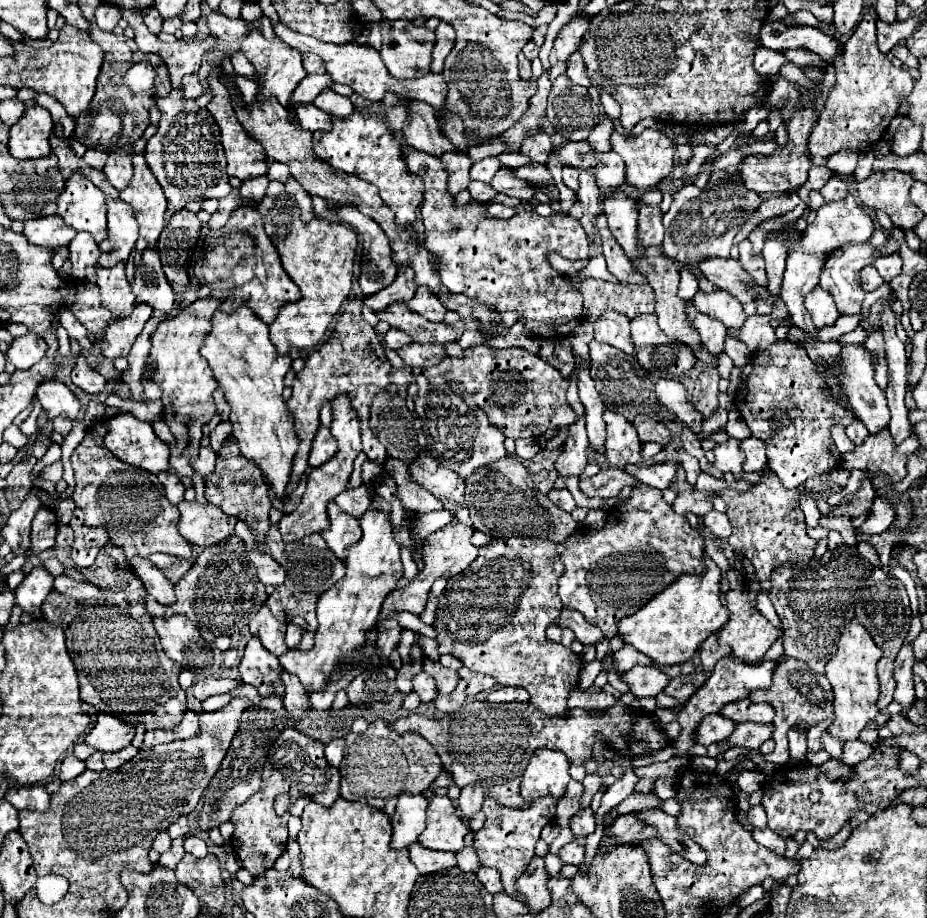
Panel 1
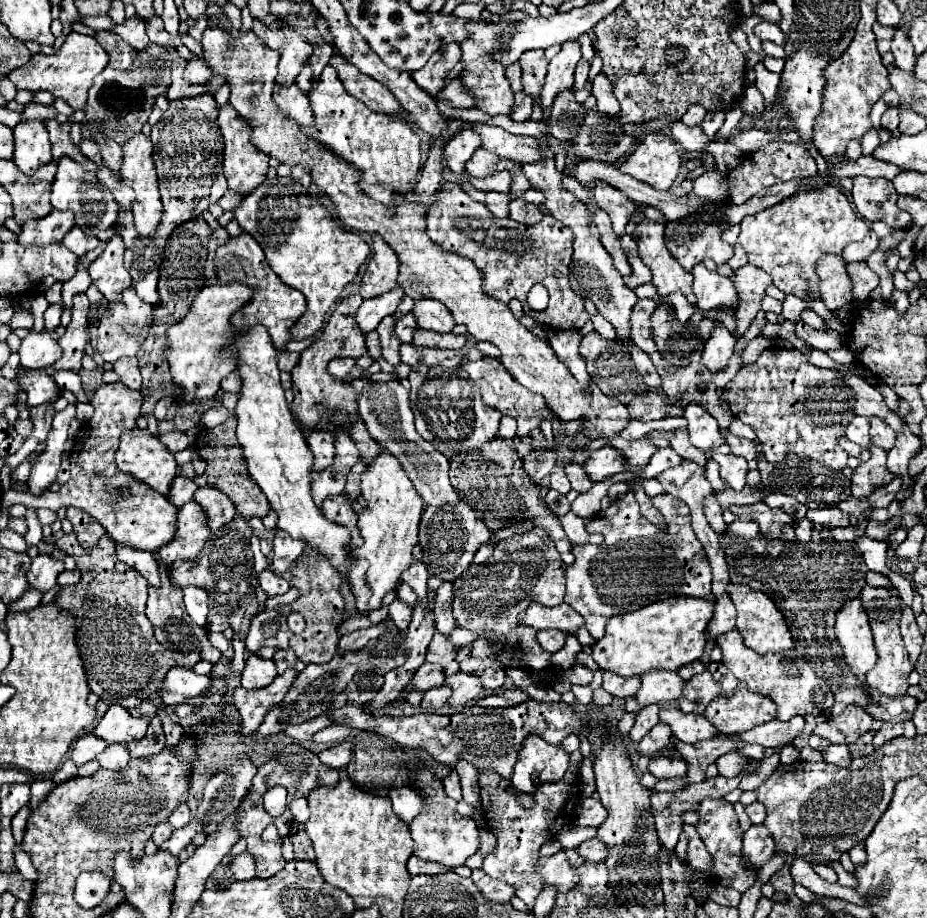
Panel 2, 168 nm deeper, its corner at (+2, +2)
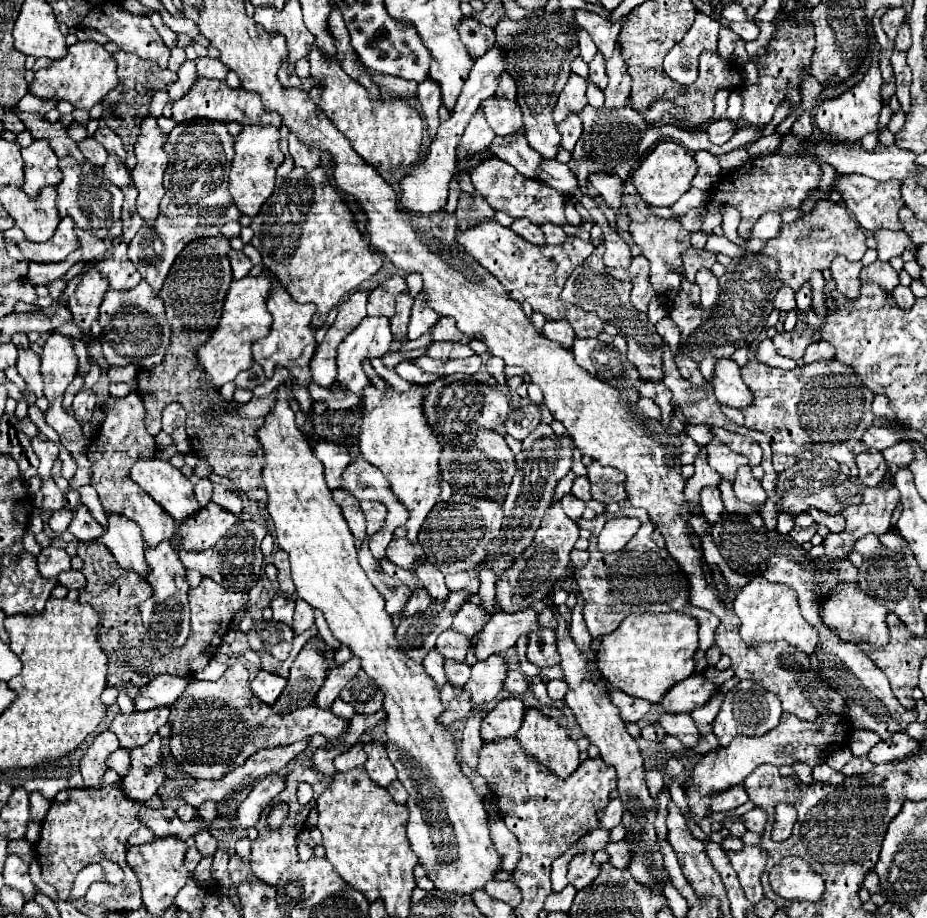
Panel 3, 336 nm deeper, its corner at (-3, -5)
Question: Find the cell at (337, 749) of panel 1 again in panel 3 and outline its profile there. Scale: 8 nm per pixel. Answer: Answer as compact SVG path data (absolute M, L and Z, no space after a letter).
M356 743L356 745L352 745L346 753L338 755L338 757L334 759L334 767L336 767L336 771L350 771L350 769L354 769L354 767L362 767L364 761L366 761L366 753L364 753L362 745Z

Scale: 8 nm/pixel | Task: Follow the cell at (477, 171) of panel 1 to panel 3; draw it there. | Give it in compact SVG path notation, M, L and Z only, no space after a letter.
M492 157L482 161L478 167L474 167L470 171L472 183L476 187L478 193L482 193L482 197L488 201L488 205L492 209L502 209L506 211L510 217L526 217L536 225L542 225L546 221L556 223L556 225L564 225L566 217L564 217L564 195L558 193L556 189L546 187L540 181L530 181L528 177L522 177L516 169L497 157Z

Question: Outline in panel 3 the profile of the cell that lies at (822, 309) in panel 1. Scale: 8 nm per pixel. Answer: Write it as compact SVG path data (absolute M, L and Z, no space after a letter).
M836 257L830 267L836 289L850 301L854 301L854 297L858 297L860 293L860 279L858 279L860 269L862 263L852 263L846 257Z

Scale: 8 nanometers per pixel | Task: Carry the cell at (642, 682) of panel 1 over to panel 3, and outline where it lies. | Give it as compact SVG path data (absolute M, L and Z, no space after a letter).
M690 675L686 681L680 681L662 697L658 703L666 713L690 713L696 707L702 707L716 693L716 685L706 681L702 675Z

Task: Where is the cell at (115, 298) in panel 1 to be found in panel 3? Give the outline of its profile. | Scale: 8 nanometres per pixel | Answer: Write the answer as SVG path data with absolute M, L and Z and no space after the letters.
M116 237L112 241L114 245L114 253L106 259L102 259L96 269L102 273L102 277L108 279L108 285L110 289L114 291L126 291L126 289L134 289L138 283L140 283L140 273L134 269L132 261L128 259L126 251L128 251L128 245Z

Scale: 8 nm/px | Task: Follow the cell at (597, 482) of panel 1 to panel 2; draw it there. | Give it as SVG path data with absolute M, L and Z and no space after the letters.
M567 464L567 466L565 466L565 474L567 474L573 490L577 490L577 492L587 492L587 490L591 490L593 482L589 482L589 478L585 478L585 472L581 470L579 464Z

